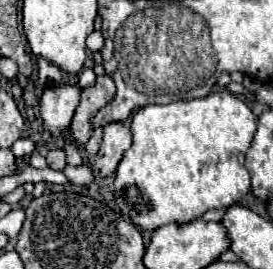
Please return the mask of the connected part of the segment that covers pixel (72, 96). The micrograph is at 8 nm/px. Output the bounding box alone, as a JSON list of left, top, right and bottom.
[40,83,80,135]

